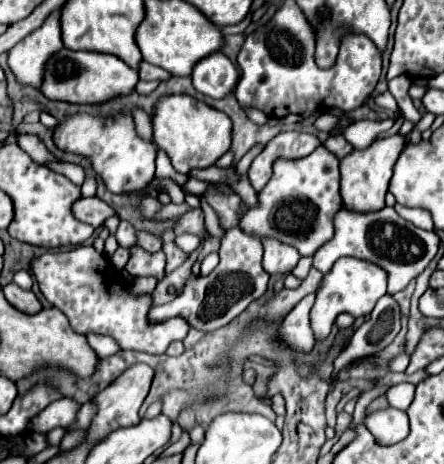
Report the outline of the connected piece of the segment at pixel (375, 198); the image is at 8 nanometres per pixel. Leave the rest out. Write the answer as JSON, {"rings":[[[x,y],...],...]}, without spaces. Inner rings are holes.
{"rings":[[[392,135],[382,141],[374,141],[374,145],[366,149],[352,149],[350,155],[340,159],[340,175],[342,175],[340,195],[342,195],[344,209],[356,211],[356,213],[370,213],[384,207],[384,197],[392,177],[392,167],[400,151],[404,149],[404,143],[406,143],[406,137]]]}

